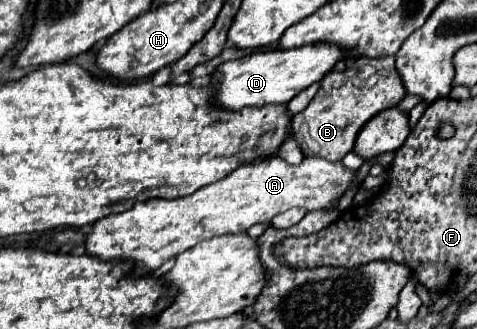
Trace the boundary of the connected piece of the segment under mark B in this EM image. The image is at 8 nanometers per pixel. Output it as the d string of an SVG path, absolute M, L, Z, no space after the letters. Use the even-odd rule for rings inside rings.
M394 56L349 59L343 72L326 74L320 90L316 92L316 96L312 98L308 108L304 112L298 112L292 116L294 138L306 158L316 156L316 158L324 158L328 162L340 162L352 150L358 130L380 110L394 108L404 96L406 96L406 90L394 68ZM367 64L376 69L380 78L371 88L358 88L353 84L353 77L360 68Z

